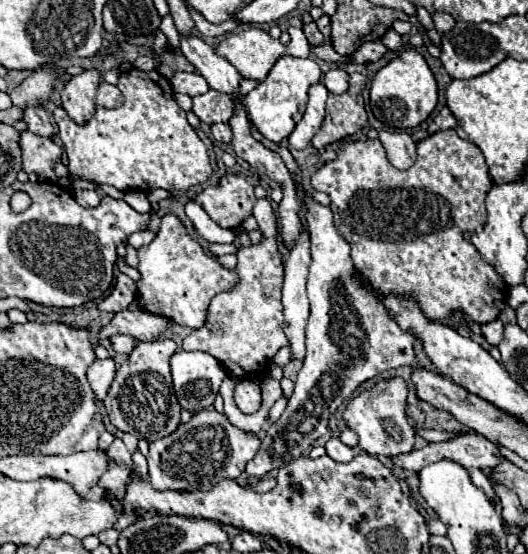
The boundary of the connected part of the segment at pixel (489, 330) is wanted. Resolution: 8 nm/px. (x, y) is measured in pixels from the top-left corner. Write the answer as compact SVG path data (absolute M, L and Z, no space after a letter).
M495 319L491 323L483 323L481 333L483 333L483 337L485 337L485 341L489 345L495 345L495 343L499 343L503 339L503 323L499 319Z

